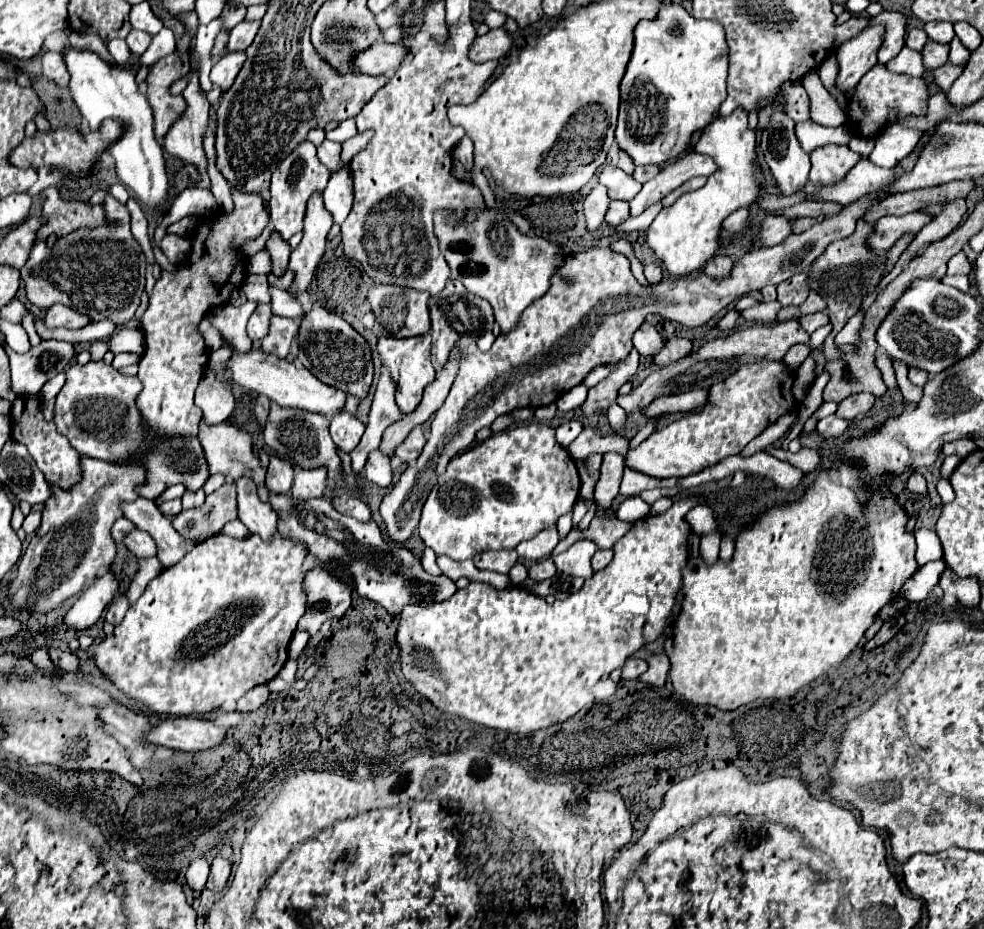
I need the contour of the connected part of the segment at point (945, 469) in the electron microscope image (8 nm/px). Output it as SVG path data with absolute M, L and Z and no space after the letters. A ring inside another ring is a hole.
M956 454L945 457L941 469L940 475L946 479L951 476L953 470L957 468L957 466L961 463L961 458L958 457Z

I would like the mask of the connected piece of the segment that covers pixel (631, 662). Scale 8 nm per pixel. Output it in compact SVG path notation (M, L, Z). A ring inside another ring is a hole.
M629 658L625 662L625 666L621 668L621 678L623 680L637 680L639 674L643 674L647 670L647 662L639 660L639 658Z

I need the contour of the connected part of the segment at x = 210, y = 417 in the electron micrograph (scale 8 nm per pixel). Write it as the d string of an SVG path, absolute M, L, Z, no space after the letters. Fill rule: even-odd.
M207 372L199 382L194 402L202 410L207 424L225 422L235 408L233 386L227 378L217 380L213 372Z

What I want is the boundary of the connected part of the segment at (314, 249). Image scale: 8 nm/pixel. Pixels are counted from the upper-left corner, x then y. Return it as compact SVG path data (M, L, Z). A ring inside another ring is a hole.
M315 196L307 206L305 230L303 230L305 236L301 244L291 252L289 268L295 272L293 286L297 288L297 290L289 290L293 296L297 296L297 292L305 292L309 282L313 280L315 268L321 262L321 256L327 246L327 232L331 224L333 220L331 220L331 214L323 206L323 198Z

